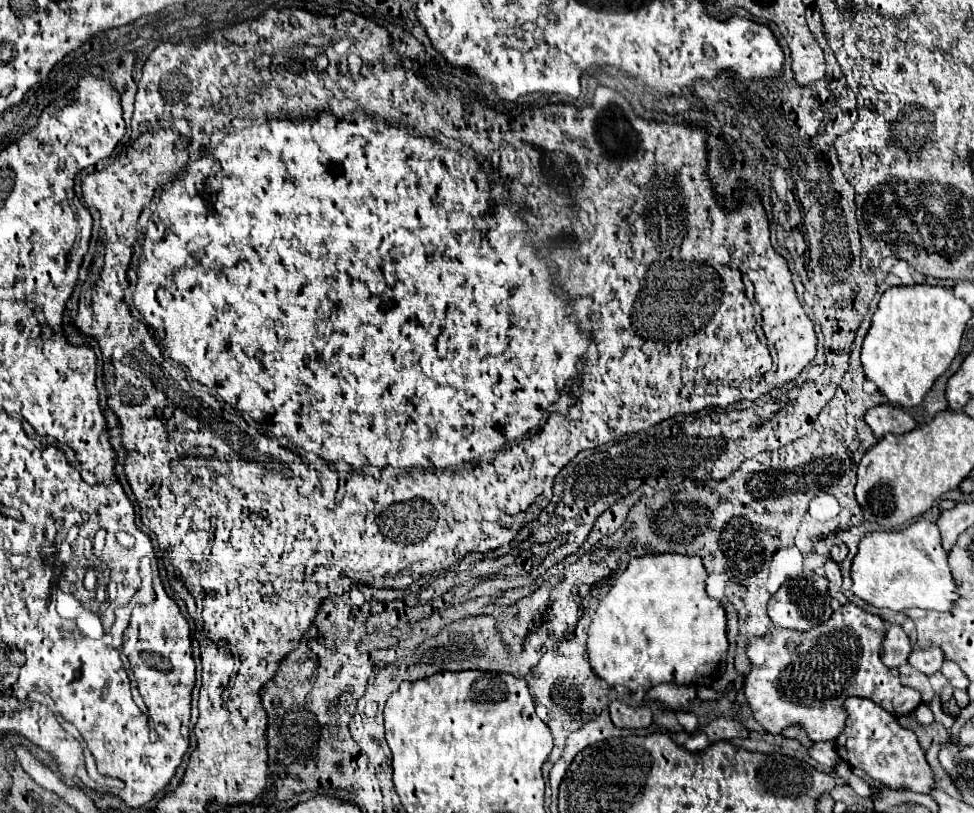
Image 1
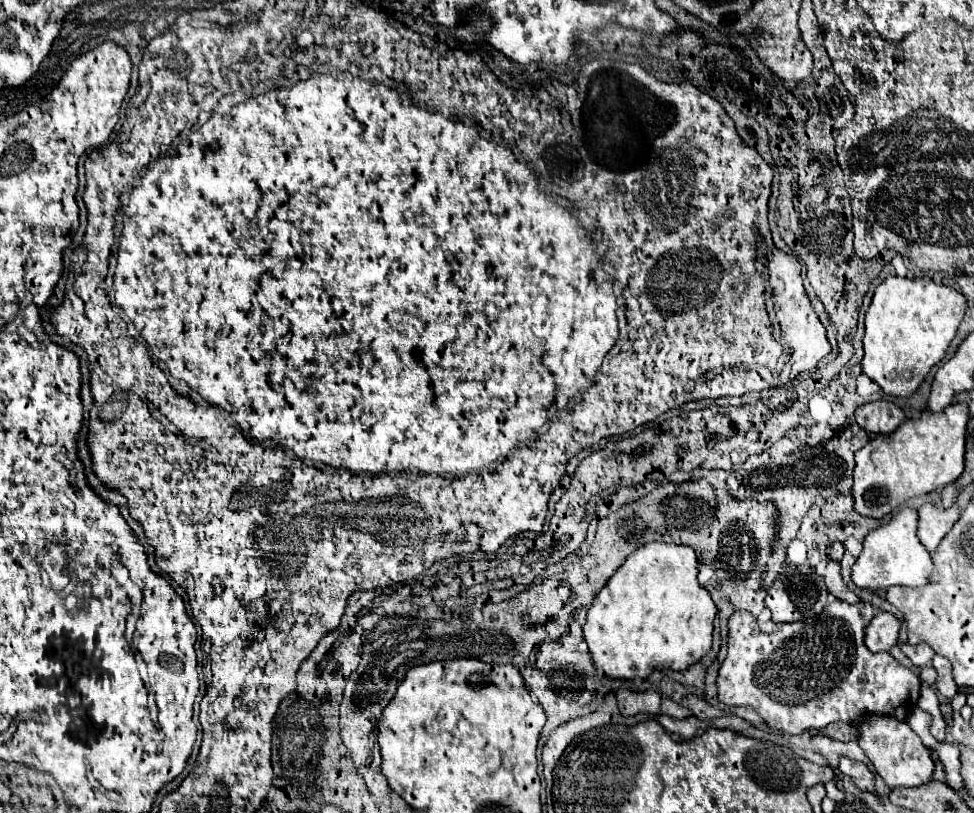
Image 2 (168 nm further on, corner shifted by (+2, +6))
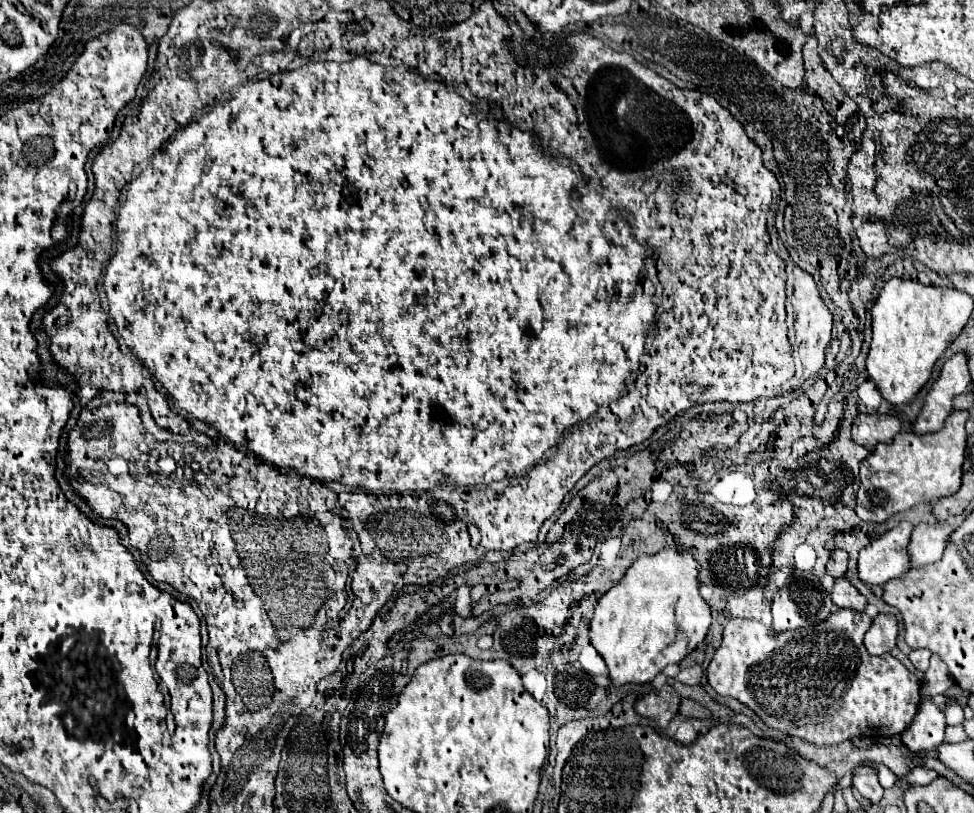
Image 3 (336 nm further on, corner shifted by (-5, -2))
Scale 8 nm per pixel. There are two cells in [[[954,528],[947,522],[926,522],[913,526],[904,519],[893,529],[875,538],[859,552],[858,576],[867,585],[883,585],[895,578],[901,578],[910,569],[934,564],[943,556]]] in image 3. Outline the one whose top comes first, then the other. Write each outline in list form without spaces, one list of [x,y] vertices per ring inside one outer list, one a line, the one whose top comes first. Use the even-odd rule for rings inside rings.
[[[903,519],[864,546],[858,555],[858,576],[863,583],[883,585],[888,580],[901,578],[910,570],[906,546],[913,527]]]
[[[926,522],[913,527],[907,544],[909,568],[917,569],[934,564],[943,556],[954,528],[947,522]]]

